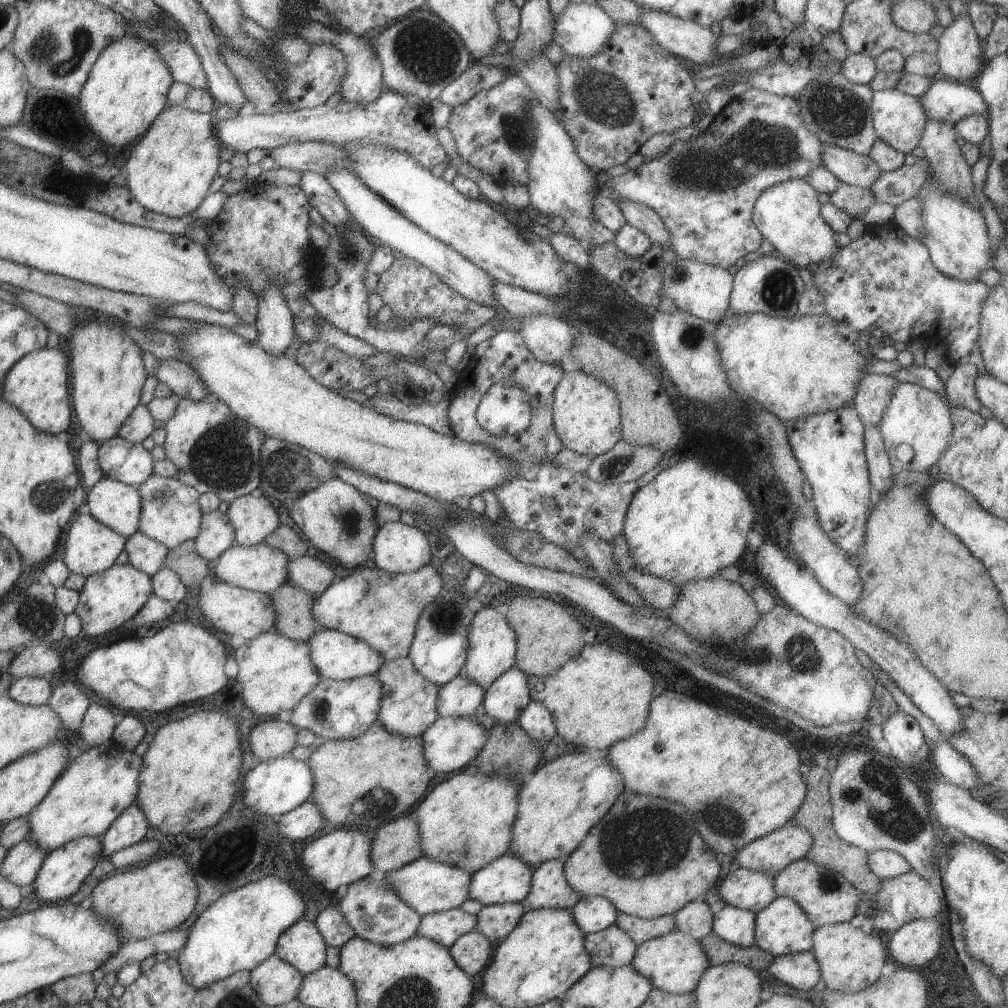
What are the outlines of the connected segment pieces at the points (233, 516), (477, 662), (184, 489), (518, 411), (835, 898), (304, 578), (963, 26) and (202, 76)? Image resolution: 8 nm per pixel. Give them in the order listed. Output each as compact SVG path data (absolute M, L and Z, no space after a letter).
M256 493L230 502L227 515L235 528L235 542L238 545L262 543L280 526L280 517L270 500Z
M488 606L473 616L468 625L467 643L467 659L460 675L476 684L488 687L509 668L515 666L517 637L505 617L496 609Z
M150 475L146 482L136 486L141 496L141 515L138 519L138 531L157 540L170 549L175 549L184 541L193 541L199 535L202 524L202 509L199 505L201 495L195 488L184 484L178 478Z
M503 378L484 393L477 408L477 419L494 436L516 435L533 420L530 397L520 384Z
M800 859L782 869L774 878L774 888L778 897L792 899L809 918L814 928L824 925L849 922L856 916L859 890L841 874L818 866L808 859Z
M304 555L296 560L288 561L287 580L291 585L303 588L313 596L321 595L335 580L337 580L328 562L322 561L320 556Z
M968 14L955 19L954 24L945 28L939 42L937 57L942 74L959 80L961 83L974 83L977 76L983 71L986 60L984 56L985 46L979 34L974 28L973 22Z
M158 41L153 43L163 61L168 65L173 80L195 89L206 89L208 79L200 57L188 41Z

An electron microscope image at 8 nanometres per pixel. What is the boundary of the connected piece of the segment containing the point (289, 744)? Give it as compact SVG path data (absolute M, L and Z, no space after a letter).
M269 718L266 722L254 725L246 746L262 761L286 757L297 745L297 730L290 723Z

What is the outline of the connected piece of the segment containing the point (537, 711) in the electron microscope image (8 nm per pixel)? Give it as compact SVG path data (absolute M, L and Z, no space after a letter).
M530 701L530 704L522 710L517 722L532 739L540 743L549 743L557 735L557 728L552 713L538 701Z

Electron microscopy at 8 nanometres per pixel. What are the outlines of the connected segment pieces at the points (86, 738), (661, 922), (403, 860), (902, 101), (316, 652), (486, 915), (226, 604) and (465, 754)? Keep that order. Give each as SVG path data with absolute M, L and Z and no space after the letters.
M91 704L85 712L79 734L81 740L92 747L110 741L118 718L106 706Z
M619 912L615 924L637 945L676 930L673 915L643 919Z
M414 814L400 815L375 831L370 860L374 870L387 873L420 858L419 830Z
M896 88L875 91L871 102L871 109L878 139L882 139L894 150L905 155L920 145L928 118L921 107L918 97L904 94Z
M321 628L306 644L310 647L312 664L324 679L352 680L364 675L374 675L384 660L367 642L334 629Z
M522 903L483 906L475 916L475 930L486 936L490 942L498 942L516 928L524 913Z
M206 582L202 584L198 604L203 615L228 636L240 635L246 640L253 639L262 633L268 632L275 623L275 612L270 595L232 586L227 582Z
M438 717L420 736L423 755L430 768L438 772L456 772L473 763L487 741L484 726L476 718Z

